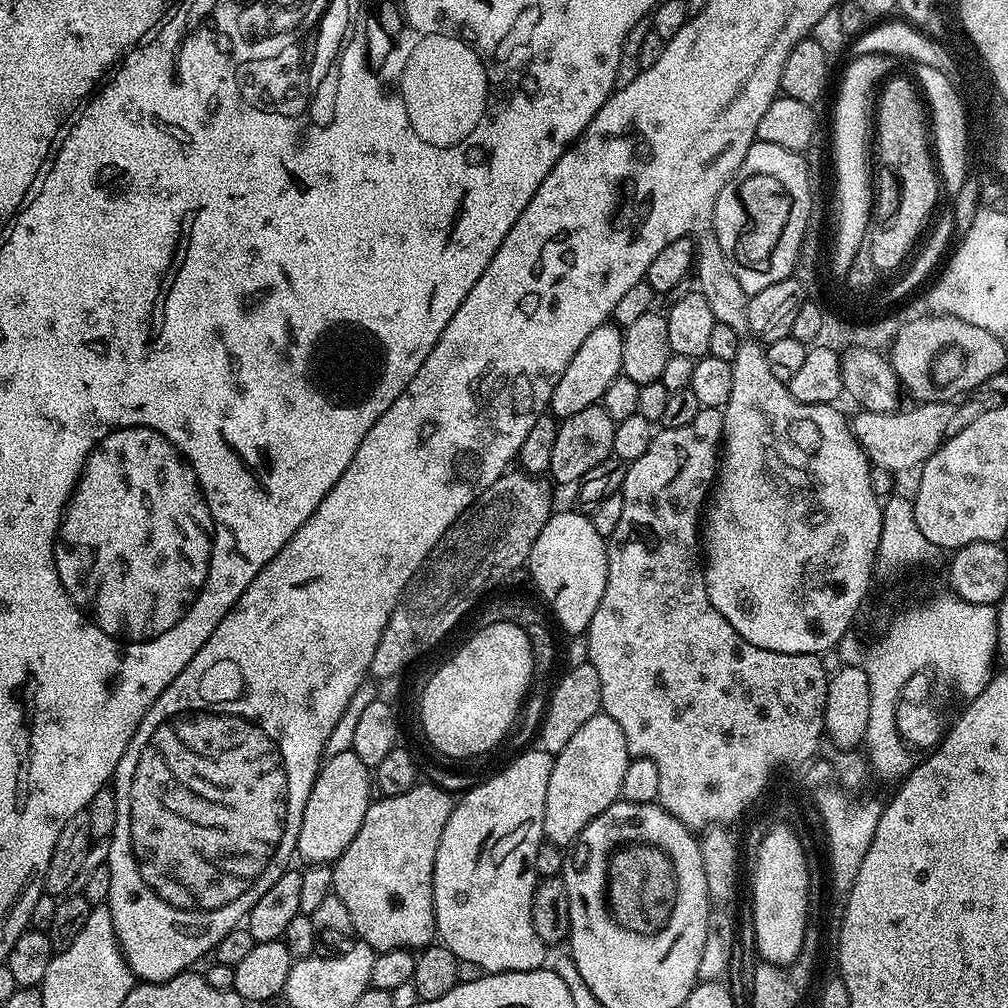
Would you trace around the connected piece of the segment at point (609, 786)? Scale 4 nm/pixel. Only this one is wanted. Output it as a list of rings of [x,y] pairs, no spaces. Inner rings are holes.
[[[598,714],[590,718],[578,731],[574,738],[562,746],[560,752],[555,753],[552,769],[550,770],[550,786],[546,786],[546,814],[544,815],[544,840],[549,844],[571,846],[579,840],[582,830],[602,810],[606,810],[620,799],[622,790],[622,777],[626,774],[629,762],[626,734],[622,734],[622,726],[614,722],[614,718]]]

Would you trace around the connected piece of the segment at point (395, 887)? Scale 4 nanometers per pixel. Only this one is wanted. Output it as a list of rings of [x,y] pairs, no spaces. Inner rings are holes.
[[[420,782],[406,790],[406,794],[385,796],[380,801],[374,801],[368,805],[366,818],[362,818],[362,826],[358,834],[354,834],[354,842],[350,842],[339,860],[335,861],[332,868],[334,895],[346,902],[346,910],[350,910],[350,918],[354,918],[357,937],[376,952],[399,948],[423,950],[437,939],[432,875],[438,842],[453,807],[453,793],[445,792],[431,782]]]

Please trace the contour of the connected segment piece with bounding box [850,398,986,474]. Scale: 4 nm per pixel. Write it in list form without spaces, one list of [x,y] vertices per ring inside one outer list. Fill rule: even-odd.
[[[968,398],[963,401],[964,405],[959,408],[956,402],[941,402],[939,404],[922,404],[917,403],[916,408],[905,407],[903,410],[895,412],[866,412],[857,411],[850,420],[852,429],[852,437],[855,438],[862,446],[862,450],[868,455],[868,463],[877,467],[890,470],[894,474],[900,472],[908,472],[919,469],[921,464],[925,464],[930,458],[930,454],[934,454],[940,448],[941,444],[948,439],[949,435],[959,428],[970,426],[970,422],[974,422],[974,418],[978,418],[984,412],[986,407],[985,401],[972,400],[976,398]]]

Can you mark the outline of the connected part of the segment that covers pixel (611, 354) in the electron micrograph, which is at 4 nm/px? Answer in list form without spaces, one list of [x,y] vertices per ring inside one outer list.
[[[609,322],[598,326],[591,334],[586,334],[586,342],[578,346],[578,354],[570,358],[570,366],[566,366],[566,374],[558,378],[558,386],[554,386],[554,394],[548,407],[557,421],[570,418],[570,414],[578,414],[578,410],[586,410],[586,406],[600,404],[606,394],[606,386],[621,375],[623,331],[615,323]]]

